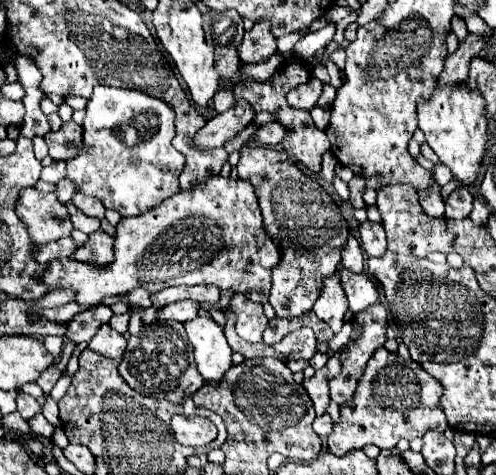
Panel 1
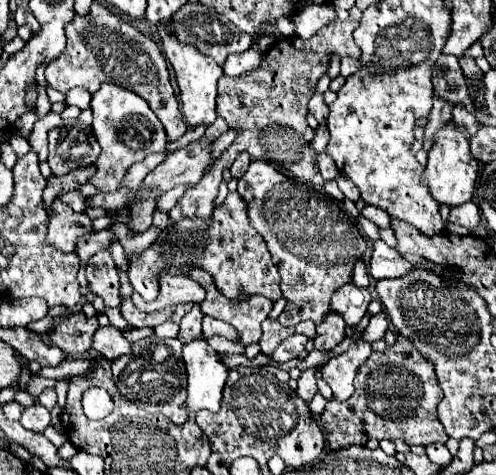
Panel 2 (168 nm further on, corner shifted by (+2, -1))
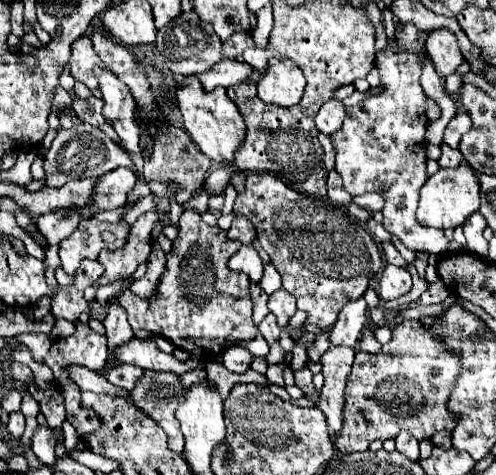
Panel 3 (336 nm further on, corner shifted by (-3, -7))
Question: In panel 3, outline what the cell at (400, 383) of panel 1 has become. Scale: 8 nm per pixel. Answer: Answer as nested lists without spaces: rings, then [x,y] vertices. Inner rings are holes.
[[[402,319],[392,329],[390,343],[386,343],[376,355],[370,355],[364,351],[356,353],[356,359],[344,389],[344,423],[342,423],[342,431],[336,433],[334,437],[336,449],[340,453],[366,451],[372,441],[394,439],[402,429],[410,431],[418,441],[426,441],[438,431],[452,431],[454,415],[446,411],[446,399],[458,379],[460,365],[462,365],[460,359],[454,357],[444,345],[436,343],[432,335],[428,335],[420,327],[418,321]]]

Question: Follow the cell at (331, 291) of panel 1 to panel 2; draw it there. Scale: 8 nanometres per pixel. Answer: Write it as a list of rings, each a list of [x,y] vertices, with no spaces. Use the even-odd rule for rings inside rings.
[[[329,313],[327,319],[317,327],[313,345],[317,351],[333,351],[345,339],[345,321],[337,313]]]

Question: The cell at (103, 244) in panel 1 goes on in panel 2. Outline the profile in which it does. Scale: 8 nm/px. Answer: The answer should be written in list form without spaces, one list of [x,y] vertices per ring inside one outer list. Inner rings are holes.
[[[109,251],[95,253],[93,259],[89,259],[85,273],[89,279],[89,289],[105,301],[105,309],[121,305],[119,275]]]

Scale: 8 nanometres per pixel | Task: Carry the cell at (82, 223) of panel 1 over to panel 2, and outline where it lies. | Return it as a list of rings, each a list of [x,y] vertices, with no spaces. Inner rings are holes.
[[[115,223],[113,233],[121,239],[123,249],[125,249],[125,255],[129,257],[129,255],[139,255],[139,253],[143,253],[145,249],[149,249],[149,247],[157,241],[161,229],[159,229],[159,227],[149,227],[145,233],[131,237],[131,235],[127,235],[129,231],[127,231],[123,225],[117,225],[117,223]]]

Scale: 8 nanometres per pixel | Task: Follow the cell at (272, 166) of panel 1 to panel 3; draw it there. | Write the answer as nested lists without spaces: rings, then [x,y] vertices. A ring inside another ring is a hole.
[[[248,173],[246,189],[238,193],[234,213],[254,223],[260,245],[270,255],[272,263],[282,275],[284,289],[298,299],[298,309],[306,313],[306,323],[312,323],[320,329],[330,329],[338,319],[338,311],[350,299],[362,297],[362,293],[368,289],[370,277],[378,273],[382,267],[380,251],[374,239],[364,229],[364,225],[350,219],[348,213],[342,211],[338,205],[324,199],[302,195],[270,173]]]

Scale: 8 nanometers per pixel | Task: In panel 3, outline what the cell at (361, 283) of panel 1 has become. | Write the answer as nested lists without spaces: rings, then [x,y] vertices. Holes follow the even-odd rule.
[[[364,297],[354,299],[344,305],[344,309],[338,315],[336,325],[332,327],[332,345],[346,345],[346,347],[356,347],[362,329],[366,325],[366,301]]]

